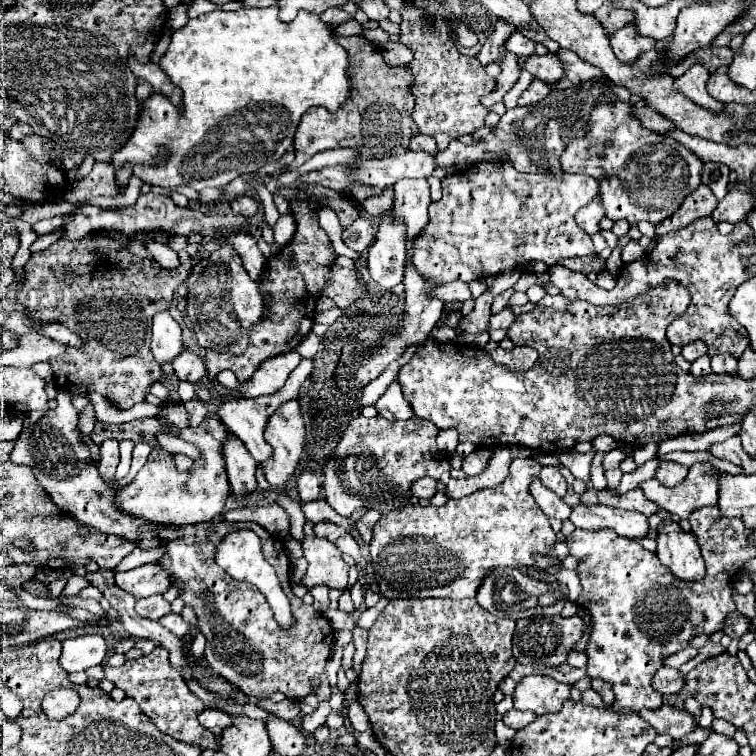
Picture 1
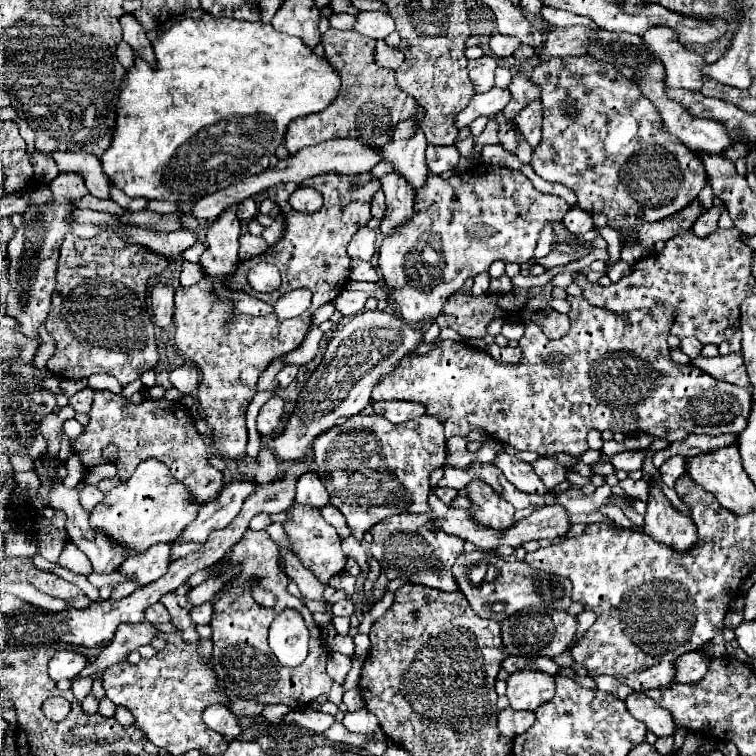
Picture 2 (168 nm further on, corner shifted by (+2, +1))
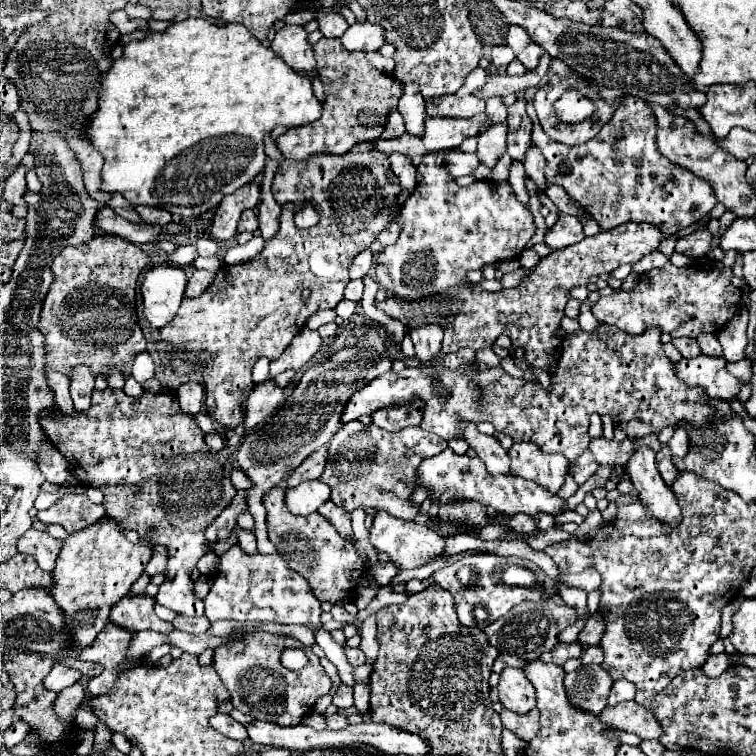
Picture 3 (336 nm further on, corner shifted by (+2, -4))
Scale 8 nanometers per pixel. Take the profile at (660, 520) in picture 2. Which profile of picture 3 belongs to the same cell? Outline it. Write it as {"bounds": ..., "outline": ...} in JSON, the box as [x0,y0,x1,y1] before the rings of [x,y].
{"bounds":[624,447,682,523],"outline":[[[638,447],[628,459],[624,471],[630,475],[630,481],[638,489],[638,499],[646,503],[650,515],[662,519],[662,523],[678,523],[682,517],[674,493],[664,483],[656,469],[654,451],[650,447]]]}

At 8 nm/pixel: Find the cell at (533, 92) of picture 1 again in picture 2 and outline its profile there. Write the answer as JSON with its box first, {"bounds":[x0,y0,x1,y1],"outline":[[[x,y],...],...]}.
{"bounds":[516,98,544,148],"outline":[[[536,98],[534,102],[530,102],[528,106],[524,106],[518,116],[516,116],[516,124],[522,130],[526,142],[536,148],[540,142],[540,128],[542,128],[542,116],[544,116],[544,108],[540,98]]]}

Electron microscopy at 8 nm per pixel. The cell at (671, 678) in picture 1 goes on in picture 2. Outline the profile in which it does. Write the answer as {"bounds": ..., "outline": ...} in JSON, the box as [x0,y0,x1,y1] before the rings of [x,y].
{"bounds":[674,652,708,684],"outline":[[[686,652],[676,662],[674,682],[696,684],[706,674],[706,668],[708,668],[708,656],[704,656],[702,652]]]}

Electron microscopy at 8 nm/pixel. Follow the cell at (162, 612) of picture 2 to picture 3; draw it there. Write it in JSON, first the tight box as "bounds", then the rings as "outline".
{"bounds":[174,615,210,633],"outline":[[[178,615],[174,619],[174,627],[178,631],[186,631],[186,633],[206,633],[210,629],[210,621],[206,617],[184,617]]]}

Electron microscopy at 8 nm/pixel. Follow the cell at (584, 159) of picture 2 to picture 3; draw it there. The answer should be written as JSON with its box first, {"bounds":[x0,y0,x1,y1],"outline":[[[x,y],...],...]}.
{"bounds":[526,91,716,237],"outline":[[[526,91],[526,109],[534,123],[532,143],[542,151],[546,159],[546,179],[552,185],[562,187],[574,201],[578,201],[600,225],[602,231],[610,231],[616,225],[636,221],[658,227],[666,237],[680,229],[702,221],[716,205],[716,195],[710,183],[686,171],[680,165],[672,165],[658,153],[654,143],[654,117],[644,99],[632,97],[626,107],[618,107],[614,117],[600,129],[600,133],[584,145],[566,147],[554,143],[540,127],[534,115],[532,91]]]}

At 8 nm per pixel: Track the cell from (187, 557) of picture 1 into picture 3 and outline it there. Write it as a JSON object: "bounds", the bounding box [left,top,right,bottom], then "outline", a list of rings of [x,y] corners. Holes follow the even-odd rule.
{"bounds":[214,631,332,727],"outline":[[[264,631],[244,633],[244,639],[238,643],[226,643],[214,651],[214,669],[220,675],[224,687],[230,693],[230,701],[242,713],[258,719],[278,723],[280,727],[294,727],[302,723],[302,717],[314,707],[316,699],[326,695],[332,687],[330,677],[326,675],[320,659],[312,653],[310,647],[302,645],[294,637],[272,635]],[[286,649],[304,649],[308,655],[308,665],[300,671],[290,671],[282,667],[280,653]]]}

